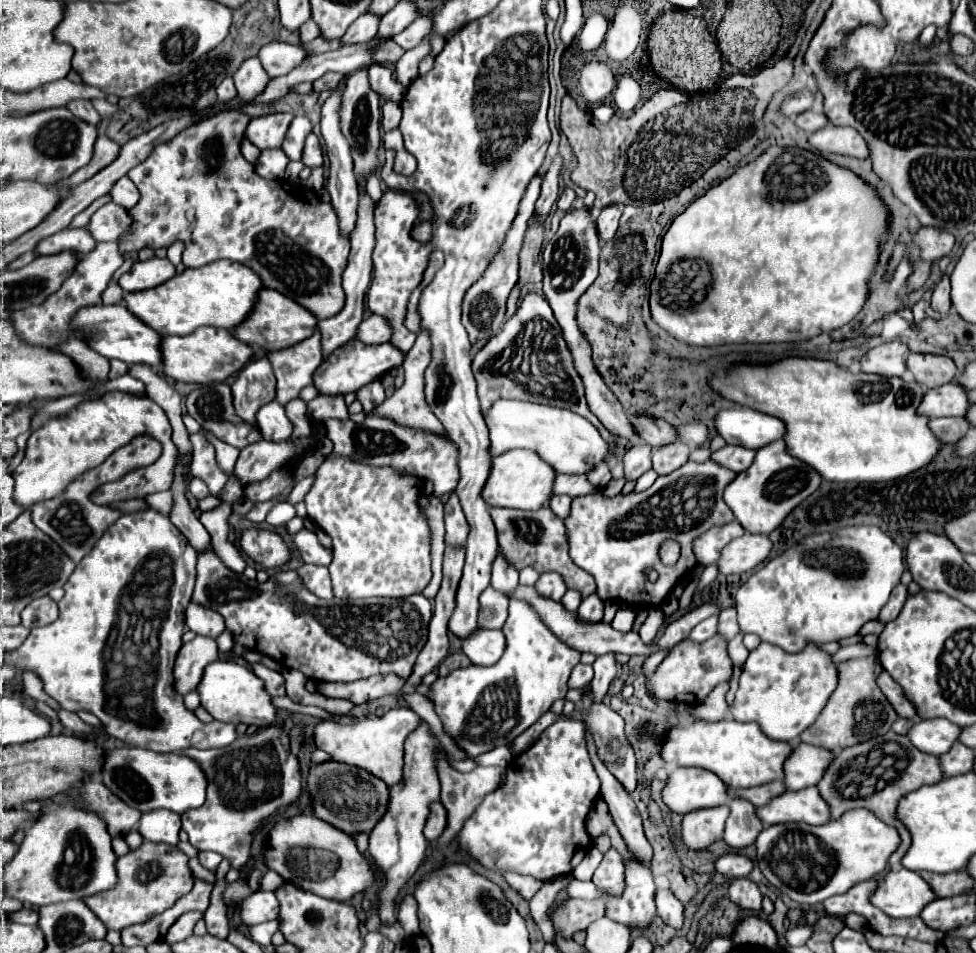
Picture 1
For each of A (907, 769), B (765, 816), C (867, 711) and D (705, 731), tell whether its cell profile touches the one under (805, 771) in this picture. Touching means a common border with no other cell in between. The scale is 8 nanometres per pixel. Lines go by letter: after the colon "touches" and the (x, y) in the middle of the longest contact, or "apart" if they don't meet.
A: touches (824, 770)
B: touches (800, 788)
C: touches (815, 745)
D: touches (785, 759)

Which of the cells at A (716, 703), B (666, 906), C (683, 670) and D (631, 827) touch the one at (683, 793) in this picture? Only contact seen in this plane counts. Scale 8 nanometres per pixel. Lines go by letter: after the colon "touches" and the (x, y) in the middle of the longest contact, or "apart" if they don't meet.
A: apart
B: apart
C: apart
D: apart

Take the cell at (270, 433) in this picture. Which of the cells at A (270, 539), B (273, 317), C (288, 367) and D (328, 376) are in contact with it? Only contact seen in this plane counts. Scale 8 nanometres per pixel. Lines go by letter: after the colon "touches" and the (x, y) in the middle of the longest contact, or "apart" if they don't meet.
A: apart
B: apart
C: touches (279, 402)
D: apart

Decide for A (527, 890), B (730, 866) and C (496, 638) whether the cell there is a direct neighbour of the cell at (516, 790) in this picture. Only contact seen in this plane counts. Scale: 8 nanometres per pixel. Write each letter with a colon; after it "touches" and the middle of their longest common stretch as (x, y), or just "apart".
A: touches (524, 874)
B: apart
C: apart

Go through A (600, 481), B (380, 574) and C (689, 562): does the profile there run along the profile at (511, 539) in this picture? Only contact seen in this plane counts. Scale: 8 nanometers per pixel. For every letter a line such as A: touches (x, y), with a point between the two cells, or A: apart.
A: apart
B: apart
C: touches (573, 560)

